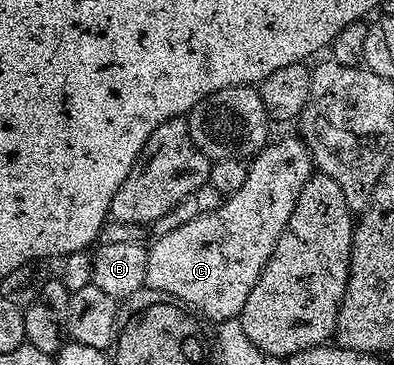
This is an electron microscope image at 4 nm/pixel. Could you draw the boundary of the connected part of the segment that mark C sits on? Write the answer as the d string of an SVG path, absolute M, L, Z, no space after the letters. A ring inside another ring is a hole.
M280 138L269 141L268 145L251 159L246 176L246 184L236 194L227 195L220 206L206 216L198 216L174 232L156 238L153 246L147 247L148 263L146 264L145 287L149 290L161 290L172 294L191 306L197 314L209 323L219 324L235 319L246 304L246 296L260 279L260 273L266 268L290 216L302 188L312 179L314 167L312 154L306 148L303 138Z

